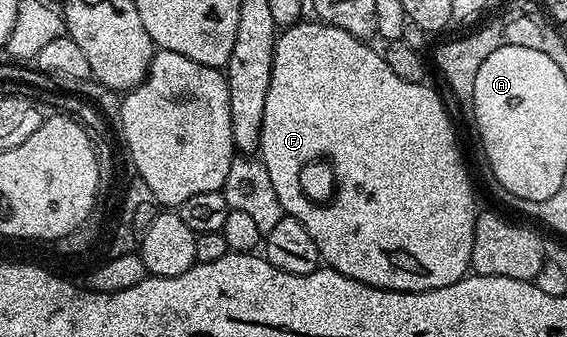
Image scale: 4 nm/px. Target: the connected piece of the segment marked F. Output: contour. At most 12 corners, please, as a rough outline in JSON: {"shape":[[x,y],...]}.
{"shape":[[320,21],[273,46],[259,158],[324,266],[470,274],[445,103]]}

